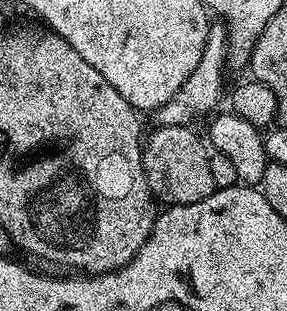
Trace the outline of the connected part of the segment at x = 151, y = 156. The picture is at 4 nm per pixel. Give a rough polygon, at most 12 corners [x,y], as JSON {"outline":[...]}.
{"outline":[[188,125],[142,143],[153,200],[194,205],[217,190],[209,148]]}

